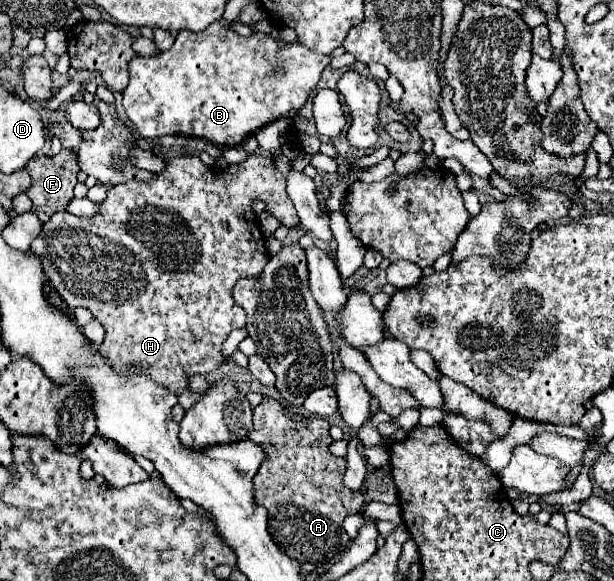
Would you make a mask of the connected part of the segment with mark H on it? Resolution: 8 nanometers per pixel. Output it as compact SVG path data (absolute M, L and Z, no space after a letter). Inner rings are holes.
M249 155L243 163L239 165L229 165L225 171L215 175L215 169L205 167L201 163L199 157L175 157L167 163L167 167L159 173L159 177L155 181L143 183L143 181L129 181L127 185L115 185L107 191L105 201L101 203L99 213L93 219L83 219L83 217L75 217L69 211L59 211L55 213L47 223L43 223L43 229L39 233L39 237L31 243L31 253L35 253L41 259L43 271L47 275L47 279L53 283L53 287L57 289L59 295L65 297L65 303L75 309L75 307L85 307L89 309L95 319L105 327L105 341L99 347L99 353L111 361L111 367L115 369L115 373L123 373L123 375L131 375L131 373L143 373L149 379L153 379L157 385L169 389L175 395L181 395L183 391L189 389L189 377L191 375L207 375L217 371L223 363L225 357L221 353L221 347L227 339L227 335L233 329L245 327L245 311L235 303L231 289L237 283L237 279L241 277L249 277L249 275L259 275L263 271L263 267L269 261L267 255L267 247L263 241L263 233L259 229L257 217L251 209L251 203L255 199L261 197L263 193L263 175L281 175L275 167L273 167L273 159L265 157L265 155Z

